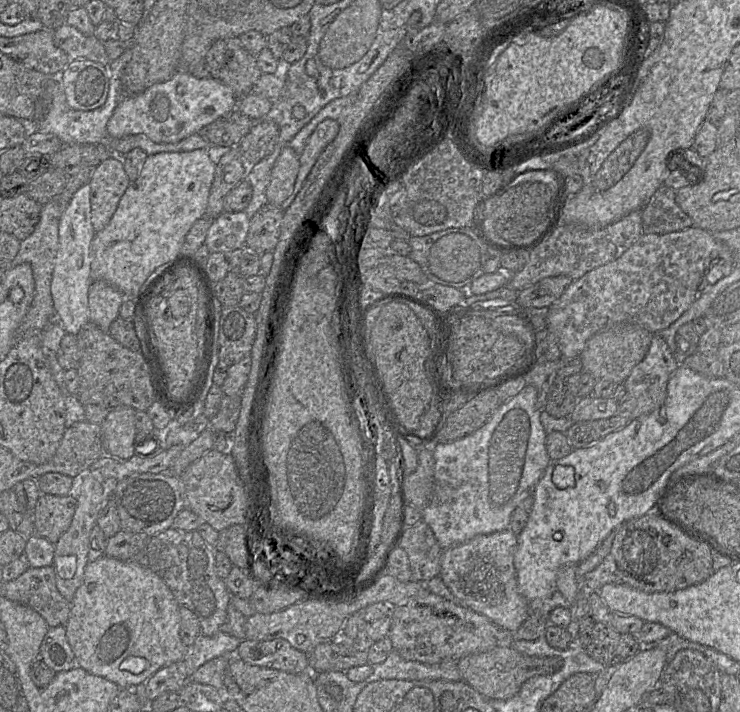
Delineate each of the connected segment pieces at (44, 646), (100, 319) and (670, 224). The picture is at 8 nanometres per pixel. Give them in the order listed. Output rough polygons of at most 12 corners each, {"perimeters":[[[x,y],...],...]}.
{"perimeters":[[[63,625],[49,627],[40,658],[55,672],[76,666]],[[103,280],[88,293],[89,322],[103,332],[125,296]],[[661,185],[642,209],[643,234],[693,225]]]}

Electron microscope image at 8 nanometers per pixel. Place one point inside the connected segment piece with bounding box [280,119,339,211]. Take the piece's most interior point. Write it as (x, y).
(326, 131)

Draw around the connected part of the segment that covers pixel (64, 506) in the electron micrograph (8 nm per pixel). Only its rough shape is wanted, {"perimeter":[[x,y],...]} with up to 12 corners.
{"perimeter":[[74,493],[41,494],[35,535],[55,544],[70,527]]}

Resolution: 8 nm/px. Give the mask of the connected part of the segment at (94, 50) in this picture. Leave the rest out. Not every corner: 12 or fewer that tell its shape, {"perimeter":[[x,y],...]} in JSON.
{"perimeter":[[63,24],[54,42],[70,60],[109,66],[104,43]]}

